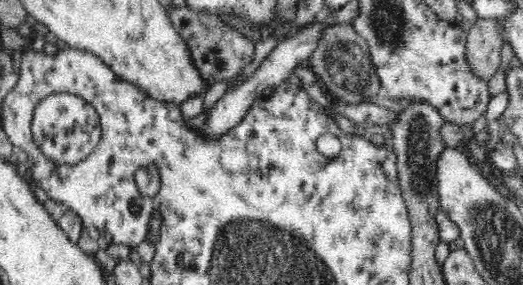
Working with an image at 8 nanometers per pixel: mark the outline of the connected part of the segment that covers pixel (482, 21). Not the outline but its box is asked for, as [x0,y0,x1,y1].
[465,18,501,82]

